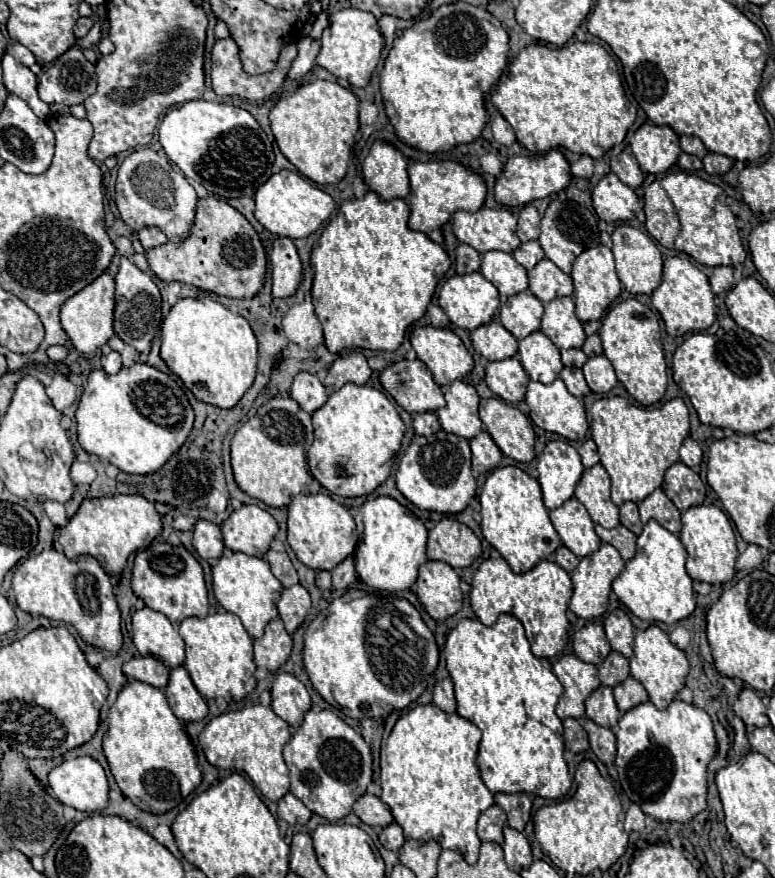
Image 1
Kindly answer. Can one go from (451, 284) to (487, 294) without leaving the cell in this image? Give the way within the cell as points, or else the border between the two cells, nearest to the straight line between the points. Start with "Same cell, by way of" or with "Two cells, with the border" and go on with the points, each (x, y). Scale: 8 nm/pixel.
Same cell, by way of (462, 292), (474, 303)

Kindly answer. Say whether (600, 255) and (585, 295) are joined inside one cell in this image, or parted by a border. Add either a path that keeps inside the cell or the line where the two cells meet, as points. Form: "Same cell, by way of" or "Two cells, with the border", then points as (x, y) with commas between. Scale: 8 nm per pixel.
Same cell, by way of (595, 295)

